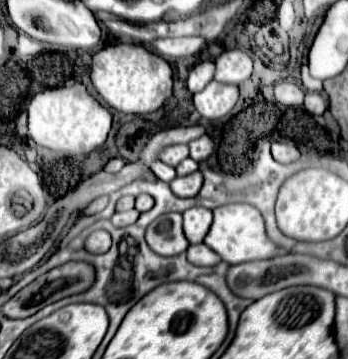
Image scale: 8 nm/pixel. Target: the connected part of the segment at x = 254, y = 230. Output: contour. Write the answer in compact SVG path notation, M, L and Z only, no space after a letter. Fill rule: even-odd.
M230 203L230 205L216 207L214 209L214 223L208 231L208 237L204 237L204 243L212 251L216 251L222 257L222 261L226 261L228 265L244 263L244 261L274 259L274 257L290 253L288 249L274 245L274 241L266 235L264 219L262 219L260 211L248 203Z

